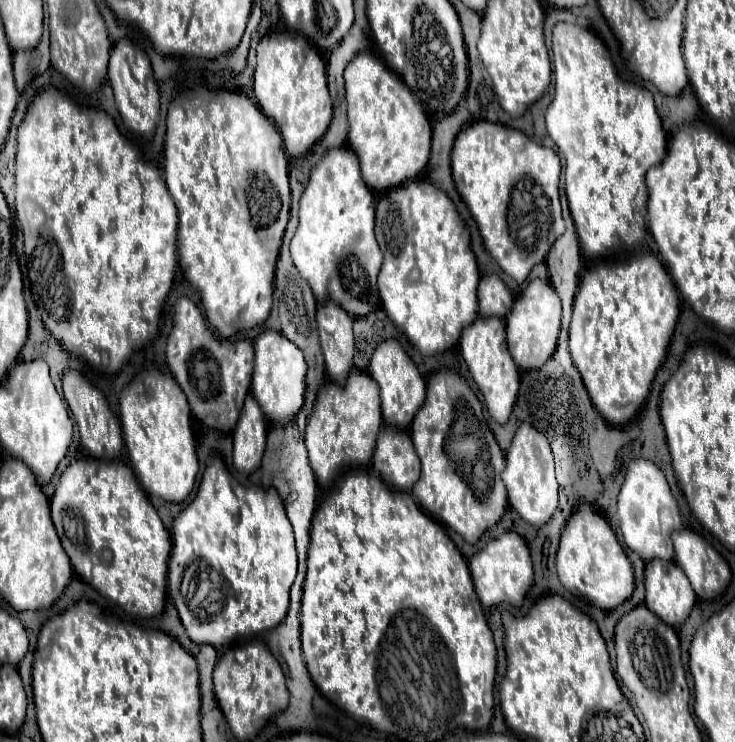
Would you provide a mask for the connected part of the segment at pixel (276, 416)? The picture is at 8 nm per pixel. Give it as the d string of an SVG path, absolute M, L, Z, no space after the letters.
M263 331L255 339L255 373L251 383L251 395L257 399L261 411L275 425L287 425L301 409L305 401L307 361L297 345L293 345L279 331Z

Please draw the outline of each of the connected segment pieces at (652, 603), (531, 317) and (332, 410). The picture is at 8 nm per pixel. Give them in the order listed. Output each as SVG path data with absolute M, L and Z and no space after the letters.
M651 561L645 567L645 607L673 629L679 629L693 605L695 593L683 569L673 561Z
M533 279L527 289L515 299L515 305L505 321L507 345L513 361L519 369L541 369L545 361L553 355L557 347L557 337L561 329L561 301L549 281Z
M353 371L345 387L339 387L335 383L325 383L321 387L305 433L309 463L321 487L331 483L335 469L345 461L369 465L381 423L383 419L379 387L373 385L373 379L367 377L367 373Z

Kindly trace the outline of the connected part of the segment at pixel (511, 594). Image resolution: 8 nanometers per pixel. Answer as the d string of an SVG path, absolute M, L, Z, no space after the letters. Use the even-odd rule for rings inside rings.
M513 531L503 533L501 537L489 541L479 553L475 553L469 559L469 571L471 571L473 583L475 583L477 597L485 609L499 605L499 603L509 603L509 605L521 607L525 593L533 585L533 563L531 563L529 549L527 549L525 541Z

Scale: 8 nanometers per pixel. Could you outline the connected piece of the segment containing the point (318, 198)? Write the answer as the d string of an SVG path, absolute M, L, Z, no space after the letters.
M347 147L327 151L301 195L299 227L291 239L291 257L297 273L309 281L317 303L333 301L355 319L367 317L381 305L377 275L383 253L375 241L373 221L375 195L361 181L357 155Z

